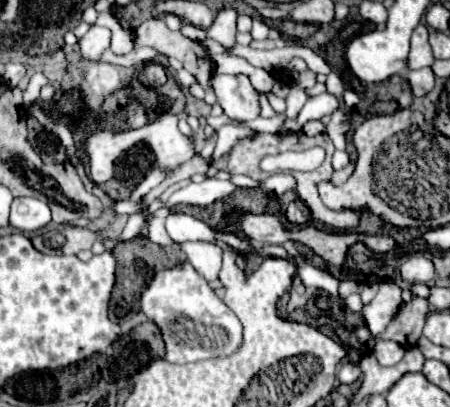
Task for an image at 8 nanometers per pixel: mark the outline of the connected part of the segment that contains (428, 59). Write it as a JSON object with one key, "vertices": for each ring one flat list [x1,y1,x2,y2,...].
{"vertices":[[418,25,416,31,412,33,410,55,408,55,408,71,432,67,432,63,434,63,434,55,432,55,430,43,428,43,428,29,424,25]]}

